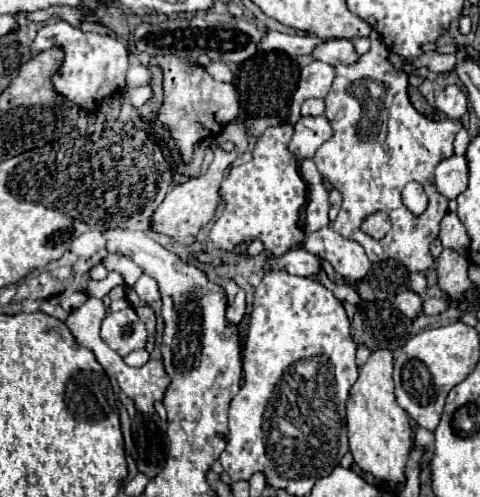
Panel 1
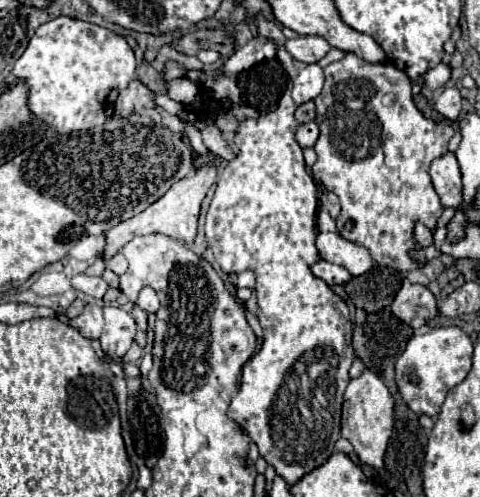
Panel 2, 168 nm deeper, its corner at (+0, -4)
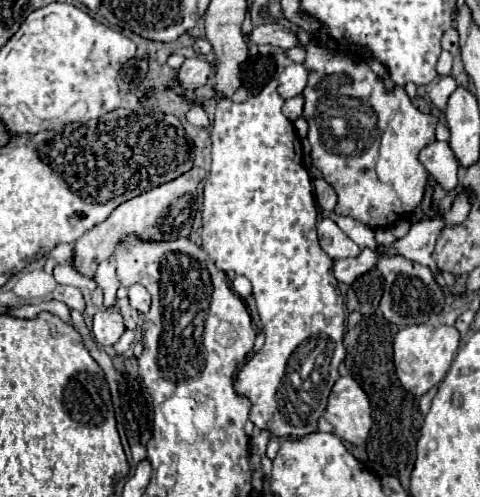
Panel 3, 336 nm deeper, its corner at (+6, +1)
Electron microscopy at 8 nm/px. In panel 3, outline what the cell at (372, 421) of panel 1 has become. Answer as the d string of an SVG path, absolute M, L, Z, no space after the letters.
M338 377L330 391L324 419L334 427L340 439L352 445L362 445L366 441L372 427L370 401L352 377Z

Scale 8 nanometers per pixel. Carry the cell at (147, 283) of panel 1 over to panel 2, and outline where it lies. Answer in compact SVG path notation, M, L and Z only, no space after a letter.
M146 286L146 288L140 290L140 296L138 296L136 304L138 304L142 310L146 310L146 312L158 312L158 308L160 308L158 294L156 294L150 286Z

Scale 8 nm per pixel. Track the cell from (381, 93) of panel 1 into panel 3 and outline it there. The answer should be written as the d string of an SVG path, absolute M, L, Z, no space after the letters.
M310 41L304 49L308 85L302 91L302 117L310 127L312 163L338 193L334 213L354 217L372 229L390 227L410 215L424 197L428 173L418 161L418 153L424 145L436 141L434 129L438 121L418 111L404 87L388 93L368 63L348 53L326 49L318 41Z

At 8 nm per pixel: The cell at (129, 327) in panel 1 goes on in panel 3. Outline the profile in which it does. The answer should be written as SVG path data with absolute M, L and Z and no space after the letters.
M112 307L112 309L102 309L102 311L98 311L96 315L94 315L94 329L92 329L92 333L94 333L94 337L96 337L96 341L100 343L100 345L114 345L118 339L120 339L120 335L124 333L124 321L122 321L122 315L118 313L118 309L116 307Z

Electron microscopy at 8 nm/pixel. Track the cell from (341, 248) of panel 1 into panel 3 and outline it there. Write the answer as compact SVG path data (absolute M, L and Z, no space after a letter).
M328 217L318 223L318 239L320 239L320 247L332 259L346 259L360 255L360 247Z

